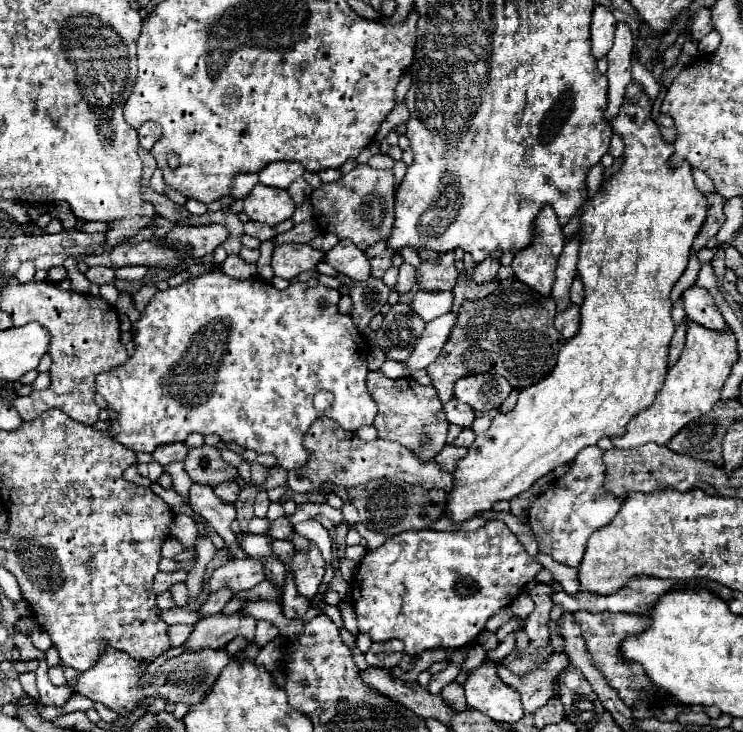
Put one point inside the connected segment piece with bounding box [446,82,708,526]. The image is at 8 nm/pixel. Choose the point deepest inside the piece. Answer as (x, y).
(635, 235)

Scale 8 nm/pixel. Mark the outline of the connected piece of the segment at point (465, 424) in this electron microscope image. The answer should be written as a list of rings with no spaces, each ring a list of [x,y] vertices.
[[[450,400],[444,404],[444,412],[450,424],[456,424],[460,428],[470,428],[472,422],[476,420],[474,410],[470,410],[470,406],[458,402],[458,400]]]

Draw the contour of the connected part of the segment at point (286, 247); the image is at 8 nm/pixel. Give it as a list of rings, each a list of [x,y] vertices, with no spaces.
[[[278,244],[272,254],[272,270],[276,276],[292,280],[302,272],[312,272],[324,260],[324,252],[310,244]]]

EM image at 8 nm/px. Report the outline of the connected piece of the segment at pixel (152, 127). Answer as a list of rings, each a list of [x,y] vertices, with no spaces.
[[[144,122],[142,128],[138,128],[140,146],[142,146],[144,150],[150,150],[150,148],[154,146],[154,142],[158,142],[160,134],[162,134],[162,130],[160,130],[158,124],[154,124],[154,122]]]

